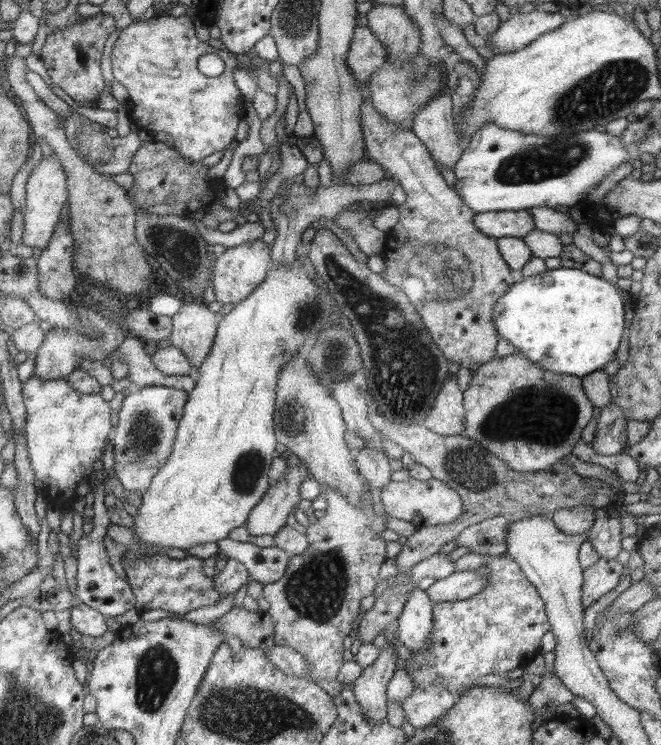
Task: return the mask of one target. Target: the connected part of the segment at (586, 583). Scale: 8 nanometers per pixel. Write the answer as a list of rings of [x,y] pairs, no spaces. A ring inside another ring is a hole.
[[[600,558],[590,568],[583,569],[583,606],[588,607],[610,592],[623,574],[623,564],[616,559]]]

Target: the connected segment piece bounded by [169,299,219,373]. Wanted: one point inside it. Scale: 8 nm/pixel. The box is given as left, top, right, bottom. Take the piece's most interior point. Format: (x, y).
(194, 326)

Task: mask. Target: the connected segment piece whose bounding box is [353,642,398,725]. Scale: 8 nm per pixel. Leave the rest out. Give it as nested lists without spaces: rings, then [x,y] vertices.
[[[392,643],[381,650],[377,661],[363,669],[362,674],[354,680],[355,699],[359,701],[363,715],[372,725],[380,725],[387,719],[387,684],[397,671],[397,652]]]

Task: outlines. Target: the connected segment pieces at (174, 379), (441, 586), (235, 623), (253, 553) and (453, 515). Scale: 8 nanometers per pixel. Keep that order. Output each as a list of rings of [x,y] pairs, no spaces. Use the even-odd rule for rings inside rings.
[[[128,336],[109,354],[112,360],[121,360],[128,365],[127,377],[132,381],[132,388],[166,386],[190,394],[195,388],[195,376],[160,372],[150,357],[150,346],[145,345],[145,341],[140,338]]]
[[[479,570],[454,571],[450,576],[437,579],[425,590],[435,603],[468,600],[477,595],[487,583],[487,576]]]
[[[234,607],[215,620],[215,630],[223,634],[224,641],[238,636],[243,646],[268,650],[275,645],[274,622],[266,611],[248,611]]]
[[[232,538],[217,540],[219,552],[224,552],[227,558],[239,560],[247,568],[251,580],[260,581],[268,584],[282,578],[284,569],[289,562],[290,554],[278,547],[261,548],[249,542],[238,542]]]
[[[434,477],[427,481],[413,478],[408,481],[390,481],[381,488],[380,500],[389,517],[411,523],[416,528],[454,523],[463,514],[463,499],[456,489]]]

